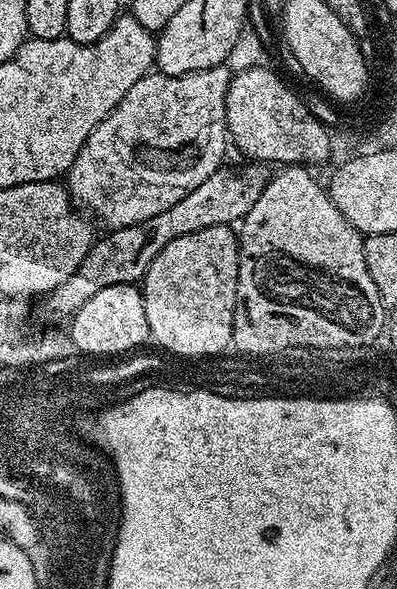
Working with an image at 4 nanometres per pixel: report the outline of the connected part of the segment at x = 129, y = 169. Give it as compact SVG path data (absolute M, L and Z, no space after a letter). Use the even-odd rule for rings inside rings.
M221 64L212 69L186 73L180 77L170 77L152 71L137 79L137 83L133 83L133 87L125 91L119 106L97 127L93 127L73 167L65 174L65 188L70 193L72 202L92 218L100 217L107 224L108 230L129 227L152 219L174 204L180 203L189 191L201 185L205 179L209 179L218 169L224 168L223 156L227 153L227 145L229 149L227 87L233 76L232 70L229 71L227 68L226 64ZM138 145L148 145L151 149L167 149L170 145L175 149L183 149L186 145L192 145L199 150L196 151L195 158L180 169L154 169L153 166L139 161L138 155L135 154Z

